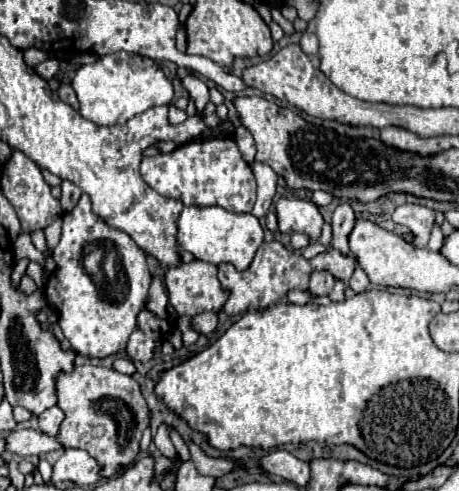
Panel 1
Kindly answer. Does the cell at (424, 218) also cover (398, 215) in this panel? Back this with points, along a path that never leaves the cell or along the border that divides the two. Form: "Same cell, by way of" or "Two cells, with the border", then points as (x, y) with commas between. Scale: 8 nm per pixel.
Same cell, by way of (411, 208)

